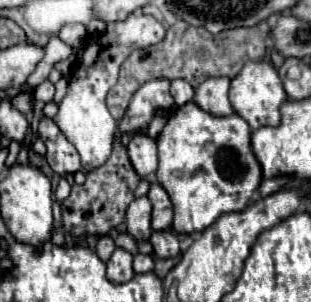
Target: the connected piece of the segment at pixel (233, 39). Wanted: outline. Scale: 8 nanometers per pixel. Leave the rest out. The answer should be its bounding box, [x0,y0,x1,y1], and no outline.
[107,20,271,120]

